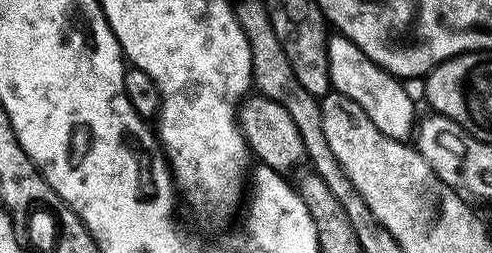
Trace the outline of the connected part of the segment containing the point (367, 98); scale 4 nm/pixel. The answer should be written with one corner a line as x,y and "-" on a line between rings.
340,35
334,36
329,43
329,83
336,92
355,99
355,103
359,103
359,107
363,107
363,111
367,111
371,123
375,123
375,127
379,127
379,131
383,131
383,135
404,142
408,142
414,136
413,101
409,98
408,91
401,86
404,84
380,65
376,65
367,55
363,55
363,51
359,51
359,47
354,41
348,41
346,37

